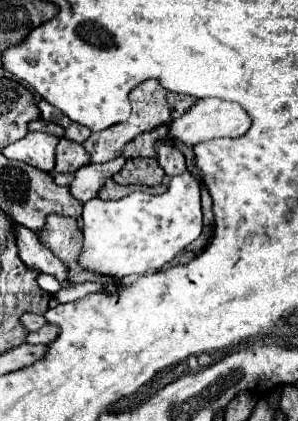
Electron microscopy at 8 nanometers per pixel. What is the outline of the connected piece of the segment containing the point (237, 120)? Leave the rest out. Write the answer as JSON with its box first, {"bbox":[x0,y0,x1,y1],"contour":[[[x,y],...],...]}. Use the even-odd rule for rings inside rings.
{"bbox":[169,99,251,147],"contour":[[[199,99],[185,115],[169,123],[169,135],[187,147],[193,147],[195,143],[209,141],[215,137],[239,137],[251,127],[249,115],[239,107],[237,103],[231,101],[221,101],[221,99]]]}

